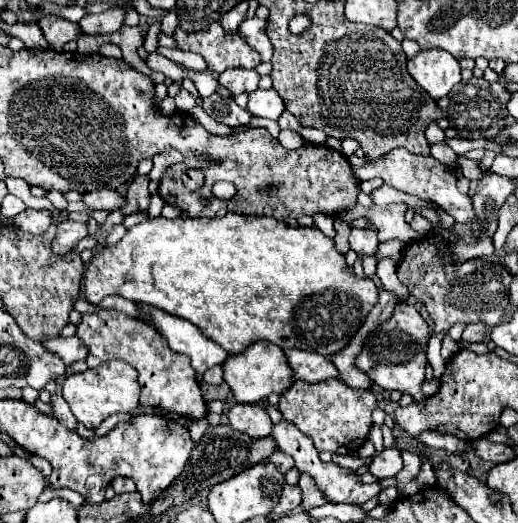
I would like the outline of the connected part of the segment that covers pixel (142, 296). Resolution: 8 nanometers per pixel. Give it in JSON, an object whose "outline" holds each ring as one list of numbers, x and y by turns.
{"outline":[[228,212,226,216,220,218,174,218,168,220,164,216,158,218,148,218,146,222,140,222,136,226,132,226,126,236,114,244,114,246,106,246,100,248,96,256,92,256,86,272,84,272,84,294,88,302,102,302,108,294,120,294,128,300,134,302,144,302,148,306,158,306,160,310,172,314,172,316,180,316,184,320,190,320,192,324,196,324,208,338,212,338,214,342,218,342,224,350,228,350,230,354,240,354,244,352,250,342,258,342,258,340,268,340,280,348,300,348,300,350,308,350,308,352,316,352,322,356,332,356,336,352,340,352,358,332,358,328,362,326,366,314,372,310,372,306,378,300,378,288,372,280,364,280,364,278,356,278,354,274,348,272,344,256,336,252,334,248,334,240,326,238,318,228,306,228,306,226,288,226,286,222,280,222,276,218,266,218,266,216,242,216,242,214,232,214]]}

